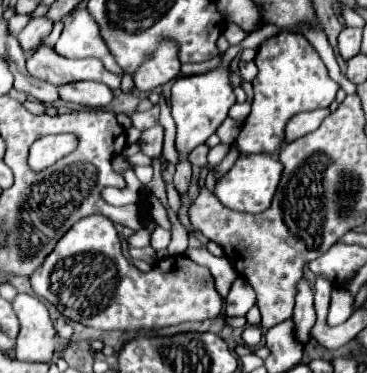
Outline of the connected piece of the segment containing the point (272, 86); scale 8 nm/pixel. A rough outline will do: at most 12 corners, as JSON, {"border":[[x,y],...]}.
{"border":[[301,34],[255,56],[239,154],[279,154],[289,118],[329,108],[339,86]]}

